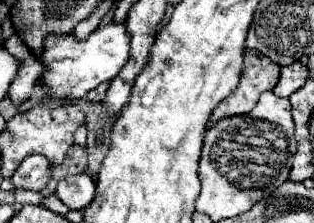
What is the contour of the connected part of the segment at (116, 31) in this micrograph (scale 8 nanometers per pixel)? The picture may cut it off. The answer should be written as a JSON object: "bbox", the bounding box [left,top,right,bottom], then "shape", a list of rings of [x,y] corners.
{"bbox":[35,21,131,101],"shape":[[[113,21],[103,27],[97,27],[93,33],[89,33],[87,39],[77,39],[73,33],[47,35],[43,39],[41,55],[35,55],[35,59],[45,65],[41,83],[49,89],[47,97],[59,99],[59,101],[65,101],[65,99],[79,101],[99,83],[111,81],[129,59],[129,41],[131,37],[127,35],[127,29],[123,27],[123,23],[113,23]]]}

